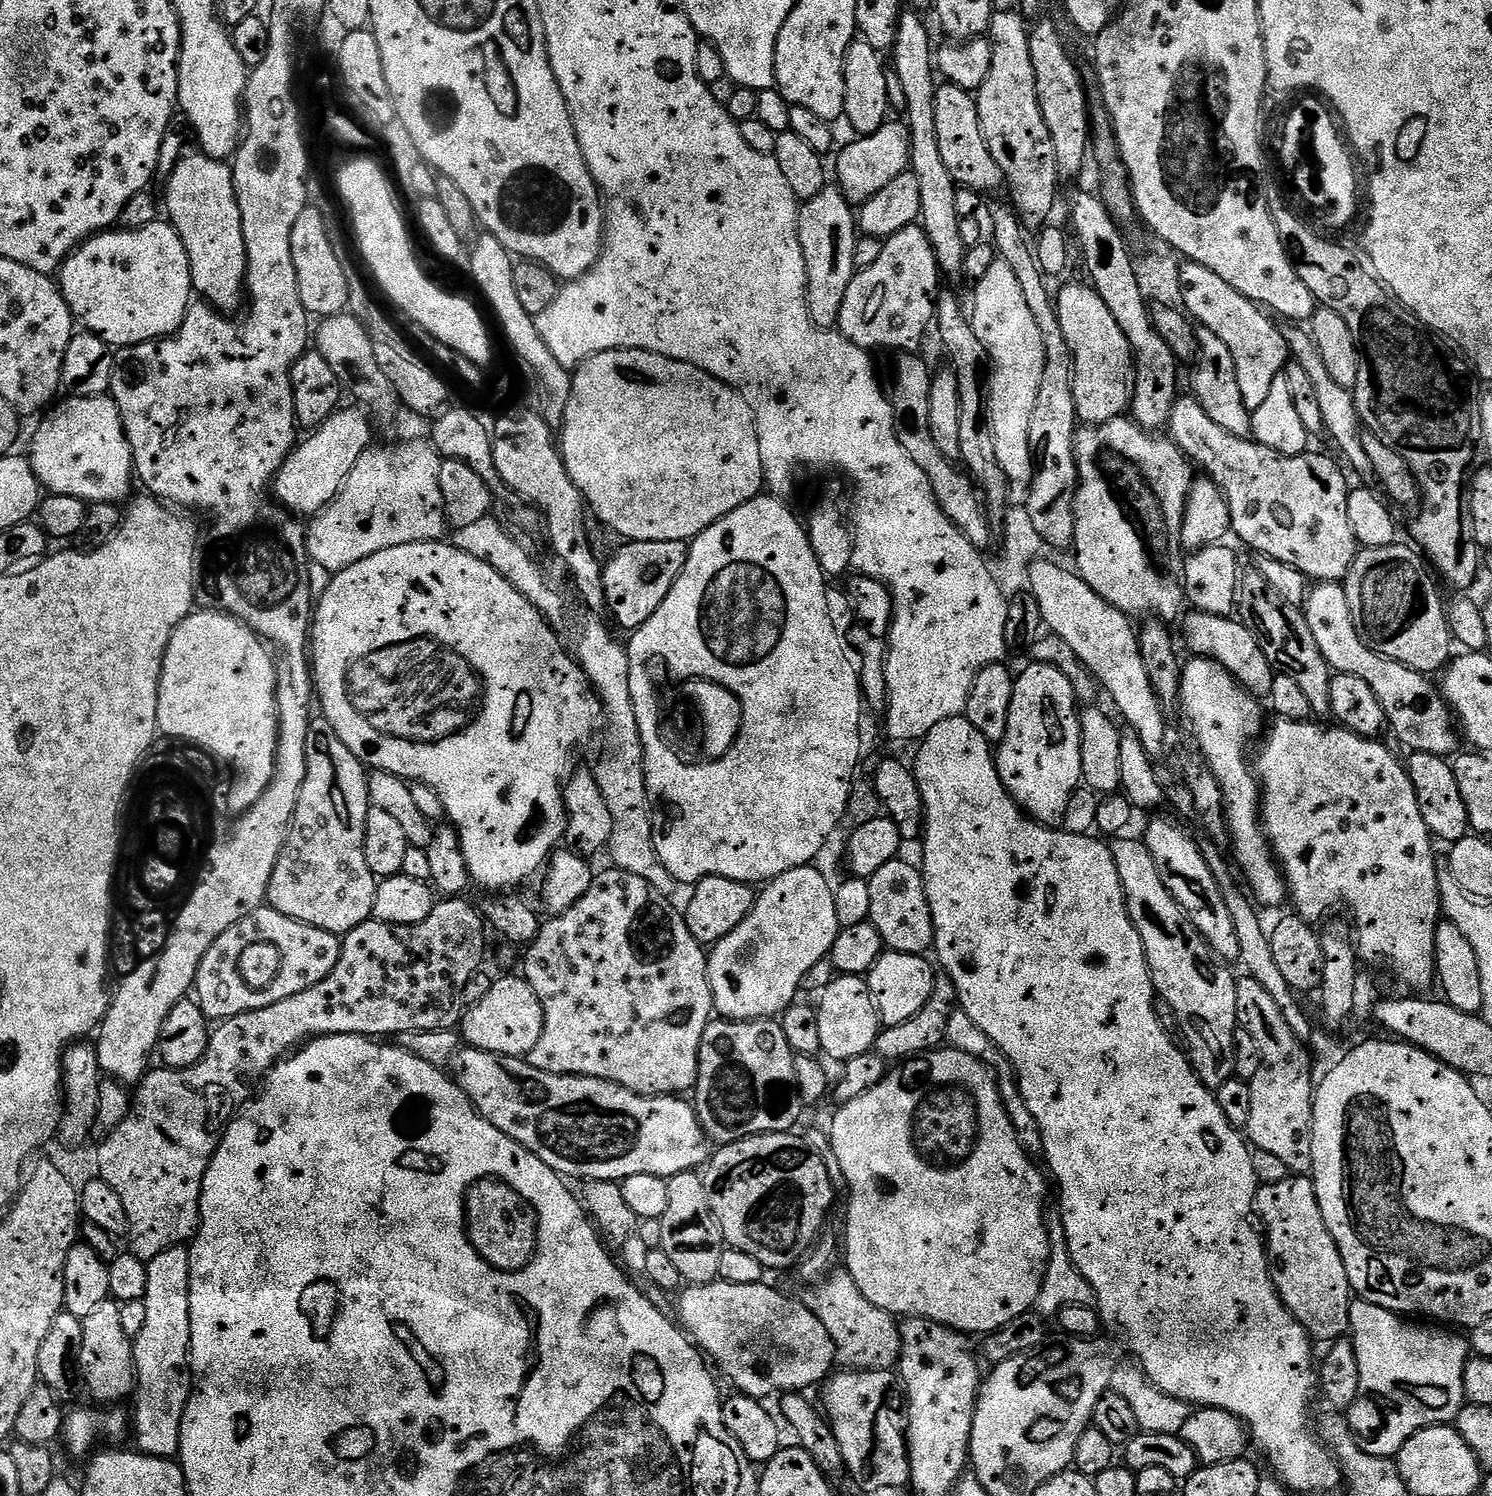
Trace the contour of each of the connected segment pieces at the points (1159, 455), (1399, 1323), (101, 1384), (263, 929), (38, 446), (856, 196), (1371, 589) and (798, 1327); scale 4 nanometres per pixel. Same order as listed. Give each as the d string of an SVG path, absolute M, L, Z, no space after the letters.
M1131 418L1081 427L1072 449L1076 459L1076 486L1072 502L1074 538L1071 543L1071 547L1076 548L1075 571L1079 572L1090 590L1129 617L1151 614L1165 622L1178 620L1186 606L1183 581L1178 578L1163 580L1160 577L1160 560L1164 564L1171 562L1172 544L1174 548L1174 538L1180 534L1188 491L1194 479L1188 457L1171 439L1164 437L1163 440L1160 434L1140 427Z
M1356 1298L1348 1308L1348 1332L1358 1358L1358 1398L1354 1398L1349 1406L1346 1419L1352 1437L1358 1446L1362 1446L1362 1450L1366 1450L1366 1454L1399 1457L1402 1446L1415 1432L1433 1428L1436 1424L1451 1425L1455 1421L1466 1404L1462 1374L1470 1359L1469 1341L1456 1333L1459 1331L1433 1326L1428 1322L1416 1323L1401 1313Z
M109 1298L89 1316L83 1317L83 1321L79 1379L88 1387L88 1392L94 1399L101 1400L96 1402L104 1406L119 1405L133 1395L136 1383L136 1369L132 1363L134 1340L126 1334L126 1330L122 1330L120 1304L115 1299Z
M261 906L234 922L234 926L206 950L206 958L202 958L196 975L195 1003L212 1022L274 1006L274 1002L282 1002L282 998L318 986L318 982L338 966L340 942L341 937L333 932L318 930L294 918L286 918L286 914L278 910Z
M111 395L73 396L62 400L43 417L45 420L32 436L30 459L41 485L49 493L73 496L85 502L127 501L132 480L134 484L132 447Z
M885 122L878 131L869 136L852 138L848 145L837 151L836 156L836 180L840 193L847 198L848 203L859 206L866 203L878 190L890 186L894 178L898 178L904 172L909 171L912 162L912 151L910 150L910 134L907 123L892 124Z
M1405 544L1360 548L1342 581L1346 602L1358 634L1379 656L1402 662L1415 672L1439 673L1449 663L1454 649L1446 600L1436 589L1437 581L1425 557Z
M717 1279L711 1284L693 1284L679 1293L680 1320L678 1324L693 1344L706 1354L717 1369L728 1375L737 1393L745 1396L775 1397L783 1393L803 1393L806 1388L823 1385L836 1364L836 1348L826 1326L818 1319L807 1303L791 1300L784 1292L771 1288L771 1283L734 1286Z

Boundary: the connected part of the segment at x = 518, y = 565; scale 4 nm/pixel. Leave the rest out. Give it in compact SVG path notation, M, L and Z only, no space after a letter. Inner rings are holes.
M497 517L478 519L473 525L457 529L453 535L452 543L456 548L498 570L544 615L544 619L556 629L560 641L596 689L606 728L608 724L608 733L604 736L604 753L601 754L596 768L594 767L594 775L602 790L602 798L606 798L610 818L614 820L606 849L607 855L612 855L611 863L624 872L638 874L638 878L650 882L654 890L665 894L677 891L676 879L672 877L670 870L666 870L666 866L662 866L654 850L648 787L642 772L644 747L638 730L638 718L634 714L634 702L630 698L627 647L622 640L620 644L619 638L604 626L599 615L585 614L583 611L572 613L567 598L551 584L543 568L537 564L527 548L516 540L518 538Z

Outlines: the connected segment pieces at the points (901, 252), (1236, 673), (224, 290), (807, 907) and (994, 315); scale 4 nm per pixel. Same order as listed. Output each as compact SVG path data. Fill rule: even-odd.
M917 223L903 227L897 234L884 240L881 257L872 266L859 269L853 276L842 300L837 329L848 341L865 350L878 347L893 352L917 351L927 328L929 331L935 319L936 299L941 287L939 284L942 284L940 269L923 228Z
M1195 610L1189 611L1183 617L1183 622L1184 640L1188 643L1193 657L1218 662L1251 696L1268 697L1270 686L1274 686L1274 678L1277 673L1266 658L1266 654L1262 654L1262 646L1258 646L1258 638L1254 638L1254 634L1250 634L1246 625L1240 623L1236 618L1215 616Z
M188 154L177 162L174 171L166 178L166 184L168 189L164 192L164 200L162 196L162 204L166 209L166 216L168 212L167 219L175 228L178 238L182 238L182 246L186 246L195 295L203 298L221 314L235 313L232 311L240 303L243 305L246 300L248 251L242 234L242 214L234 190L231 163L203 154Z
M816 866L807 868L791 868L786 870L786 874L775 876L773 880L767 881L759 889L754 906L750 910L750 914L746 914L746 918L742 918L742 922L738 922L738 926L734 926L734 930L730 930L730 934L726 934L726 938L722 938L717 944L711 945L708 952L708 981L710 982L710 990L712 991L712 1002L715 1011L721 1017L730 1020L763 1020L765 1018L776 1018L784 1012L785 1009L791 1007L797 999L796 991L801 991L806 974L814 966L818 966L820 960L829 959L832 947L834 946L834 938L838 938L841 926L838 922L838 914L834 910L834 888L822 873L816 869Z
M997 258L994 266L986 270L986 278L975 281L976 297L970 304L970 319L974 334L982 342L987 359L992 360L992 373L986 376L986 416L992 426L994 450L996 457L1010 485L1013 497L1027 497L1028 485L1032 483L1034 461L1030 450L1030 418L1034 402L1038 402L1038 394L1033 390L1042 384L1042 370L1046 366L1046 346L1042 346L1042 334L1038 334L1038 326L1034 326L1034 317L1018 286L1018 278L1014 278L1014 270L1006 266L1006 262Z

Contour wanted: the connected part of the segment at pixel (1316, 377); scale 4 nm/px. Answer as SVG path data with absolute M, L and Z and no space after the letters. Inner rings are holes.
M1288 322L1283 325L1282 331L1291 359L1298 361L1302 370L1306 370L1307 376L1314 382L1314 395L1318 398L1318 407L1322 409L1322 422L1327 439L1332 439L1340 447L1341 454L1348 459L1347 467L1349 469L1352 467L1358 475L1371 477L1372 467L1366 454L1360 449L1358 429L1361 427L1361 423L1360 416L1356 412L1355 395L1349 389L1338 386L1338 382L1334 382L1334 378L1330 378L1330 372L1326 370L1326 364L1322 362L1322 354L1318 354L1318 346L1314 346L1312 333L1307 327Z

